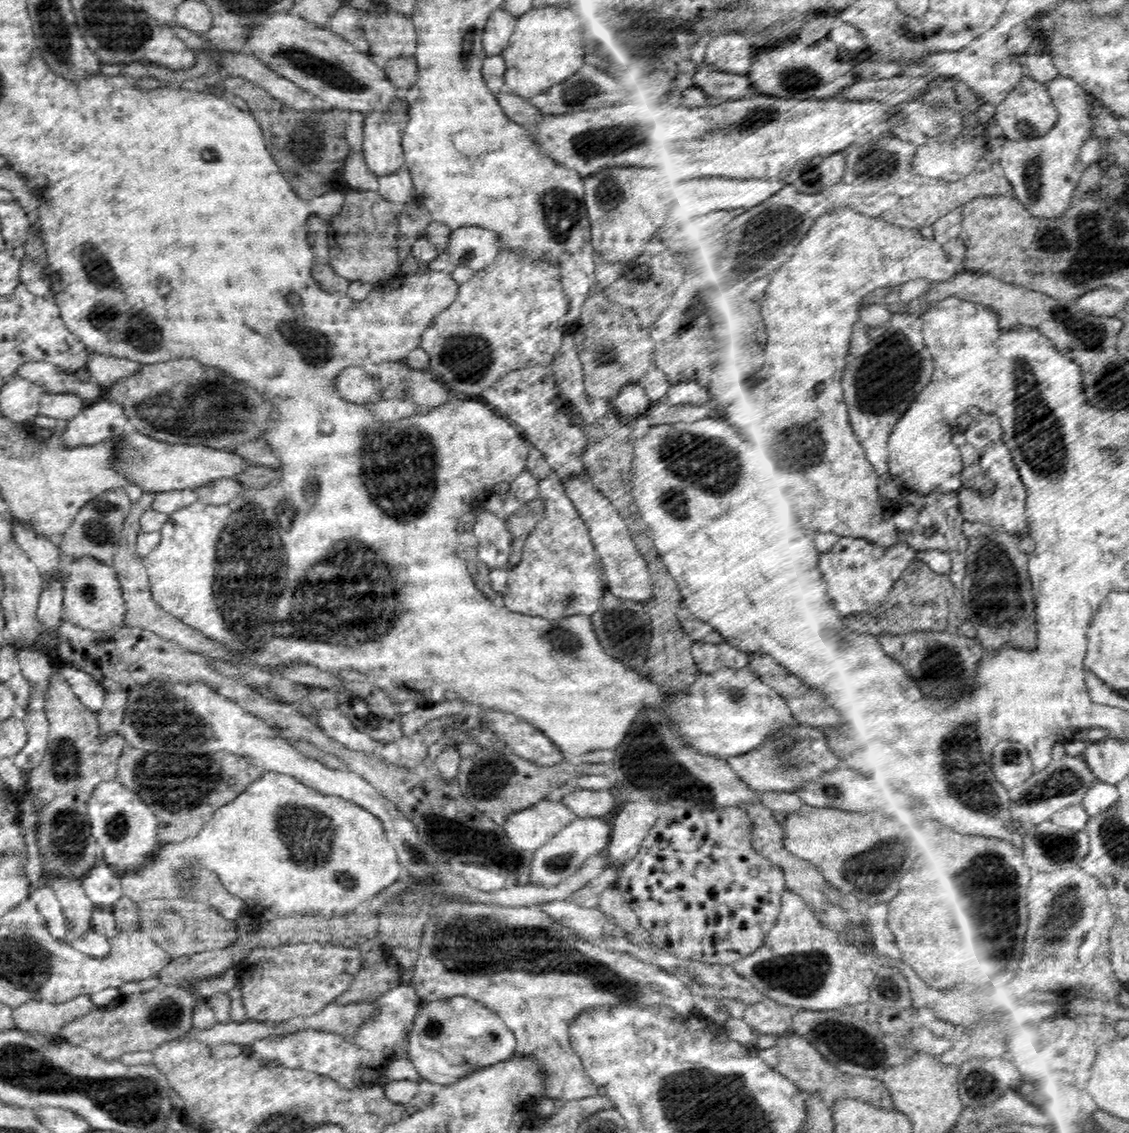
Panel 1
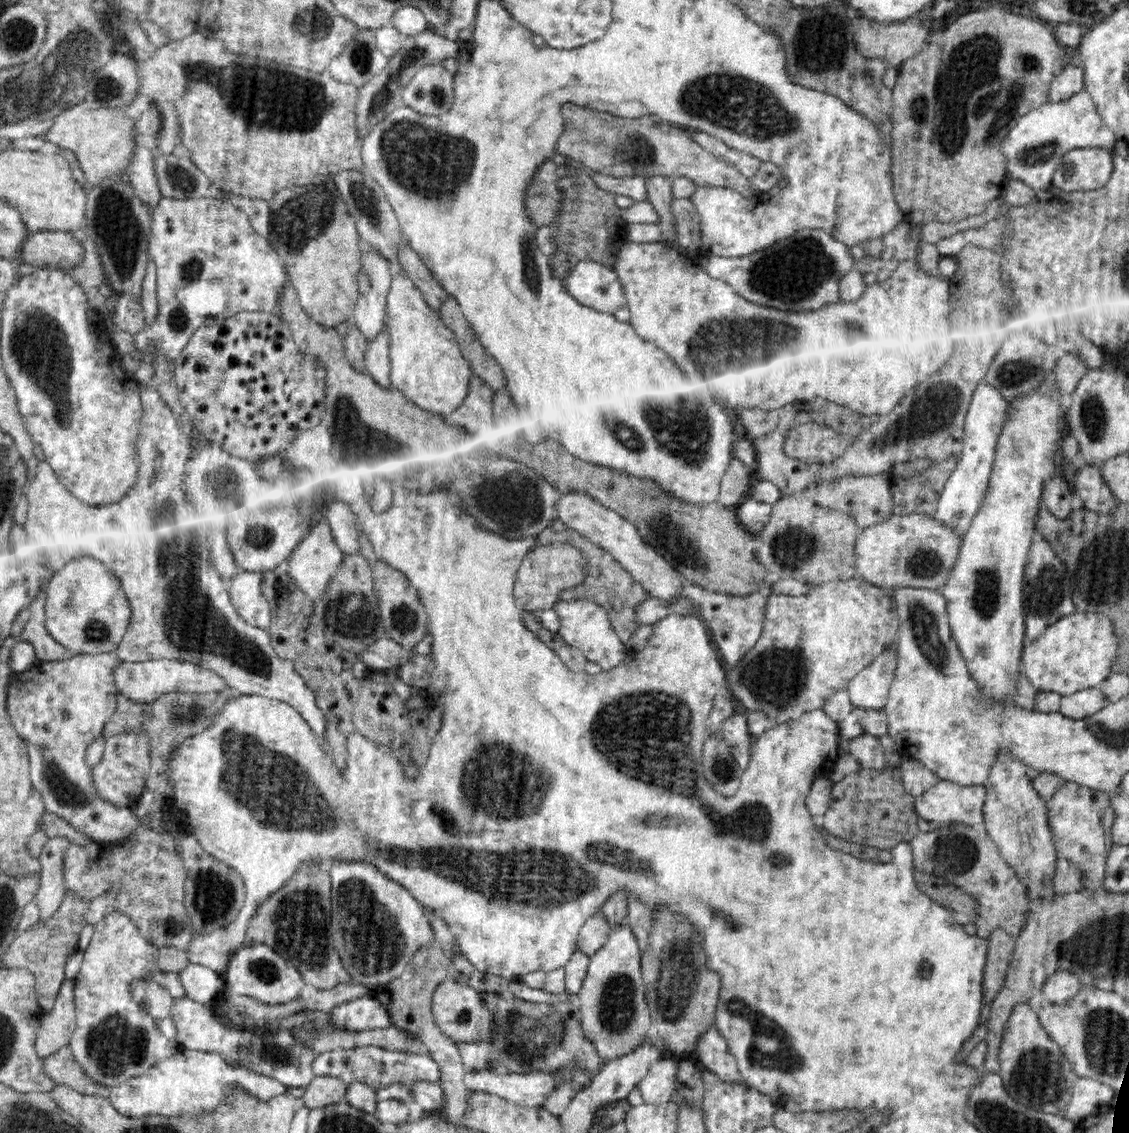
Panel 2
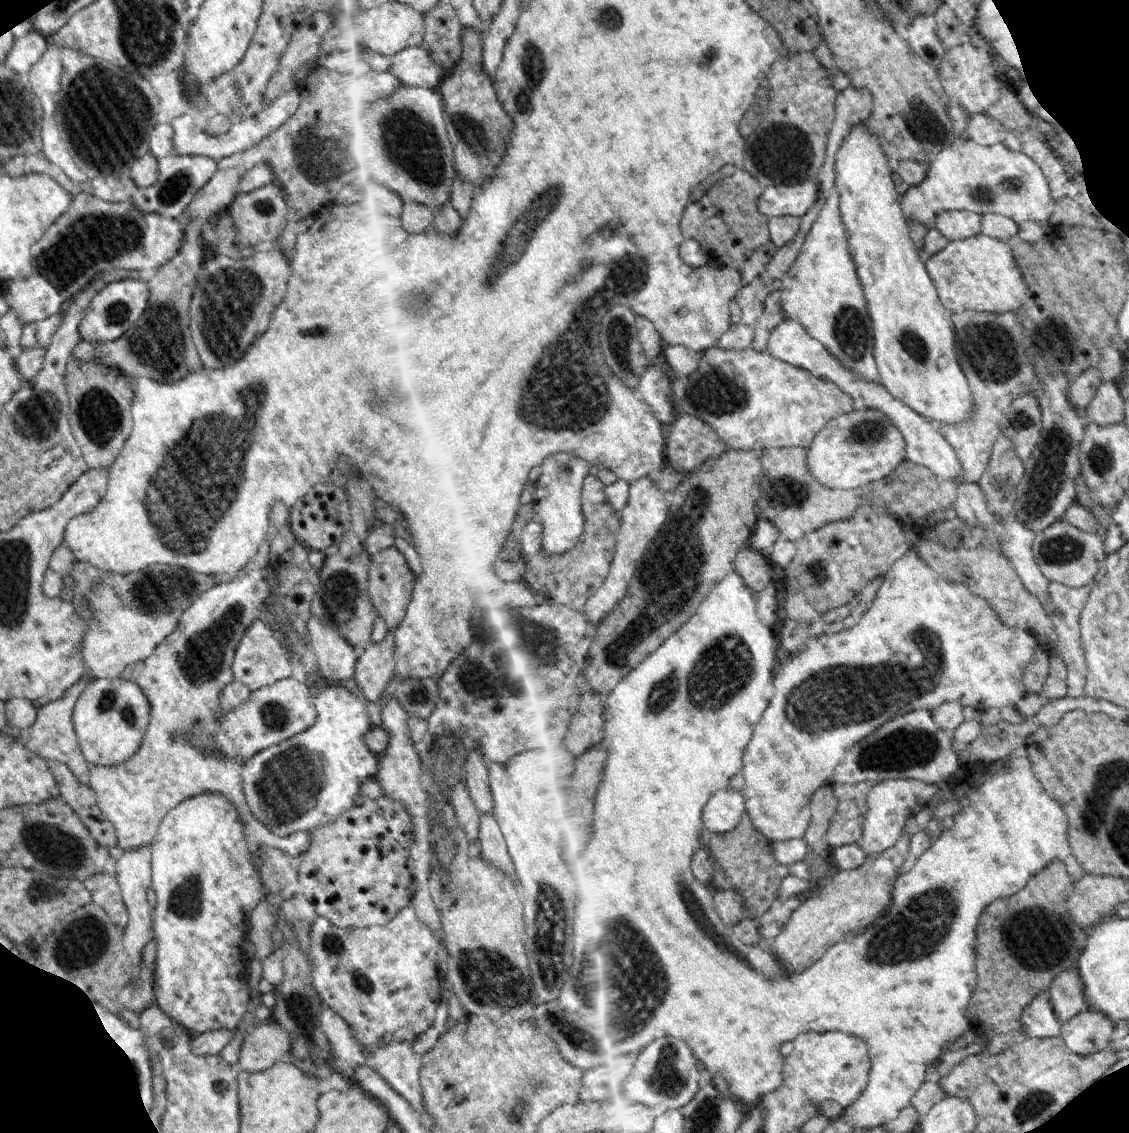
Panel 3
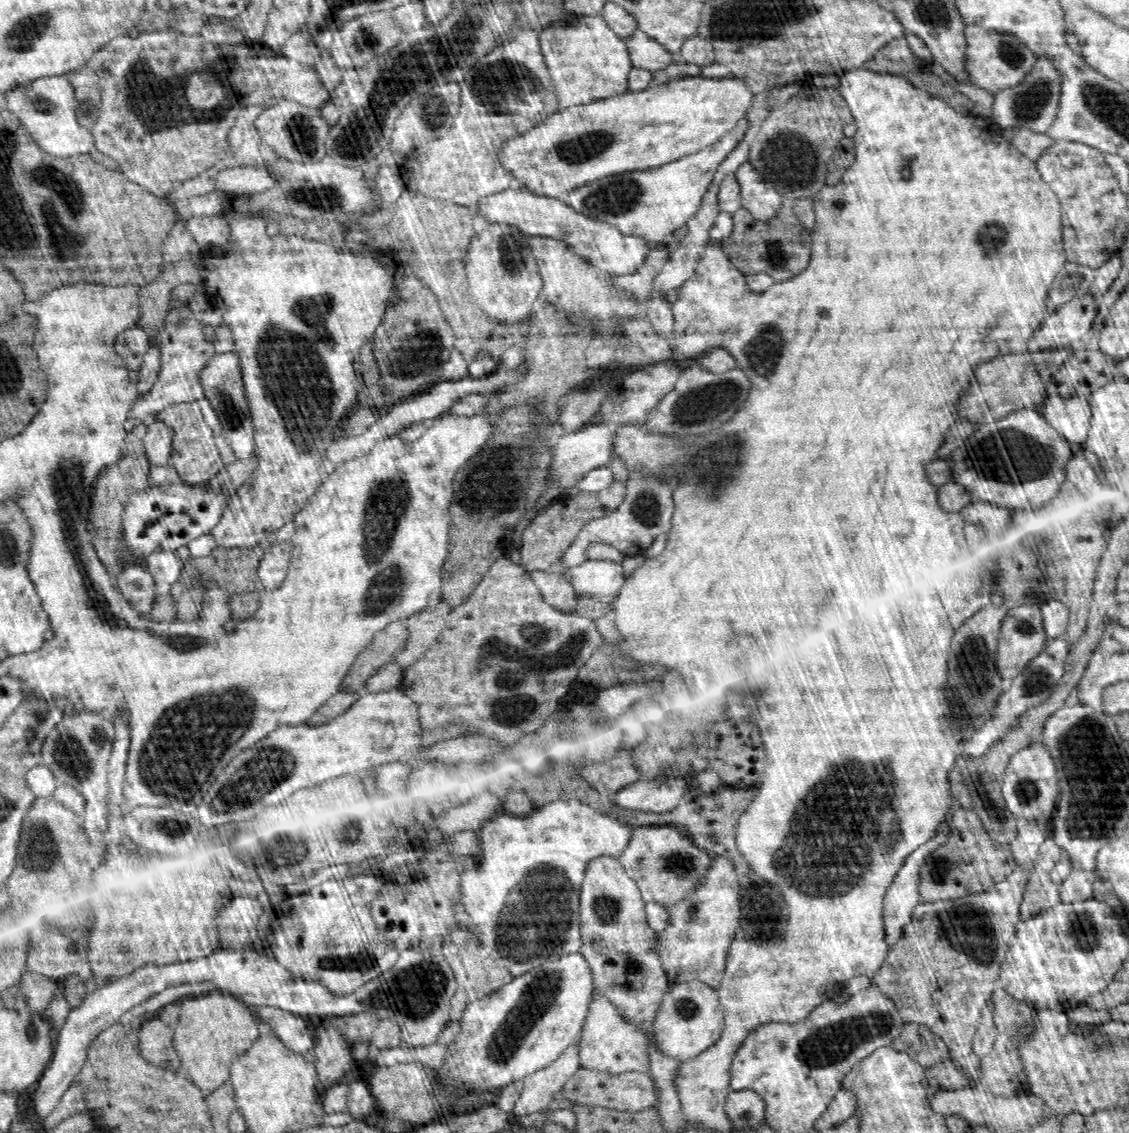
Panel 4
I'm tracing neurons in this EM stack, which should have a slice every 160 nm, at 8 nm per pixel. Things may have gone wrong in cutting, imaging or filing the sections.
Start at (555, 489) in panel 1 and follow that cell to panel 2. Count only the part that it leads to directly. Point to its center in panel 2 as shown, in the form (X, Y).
(543, 573)

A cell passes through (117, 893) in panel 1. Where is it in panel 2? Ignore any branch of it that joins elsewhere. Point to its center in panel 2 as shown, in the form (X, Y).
(201, 984)

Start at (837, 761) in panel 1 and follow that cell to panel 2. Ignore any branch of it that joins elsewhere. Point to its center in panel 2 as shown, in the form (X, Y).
(376, 356)

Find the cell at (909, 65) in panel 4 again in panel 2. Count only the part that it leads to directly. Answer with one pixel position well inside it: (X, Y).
(1001, 946)

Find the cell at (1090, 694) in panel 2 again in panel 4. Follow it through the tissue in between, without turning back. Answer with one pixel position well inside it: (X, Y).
(647, 54)

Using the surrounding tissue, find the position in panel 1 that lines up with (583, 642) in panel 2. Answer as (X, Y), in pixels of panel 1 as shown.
(486, 539)

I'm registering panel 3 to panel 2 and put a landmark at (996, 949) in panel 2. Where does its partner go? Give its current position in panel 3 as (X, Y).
(783, 45)

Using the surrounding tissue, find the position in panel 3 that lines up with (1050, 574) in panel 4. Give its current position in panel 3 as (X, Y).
(290, 165)

